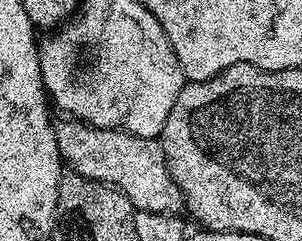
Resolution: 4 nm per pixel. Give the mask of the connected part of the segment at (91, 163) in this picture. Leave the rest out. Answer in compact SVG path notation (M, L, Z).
M63 118L55 124L55 138L59 155L70 171L117 189L136 210L175 214L184 207L177 182L167 172L163 145L158 139L134 136L122 128L94 128L74 118Z

